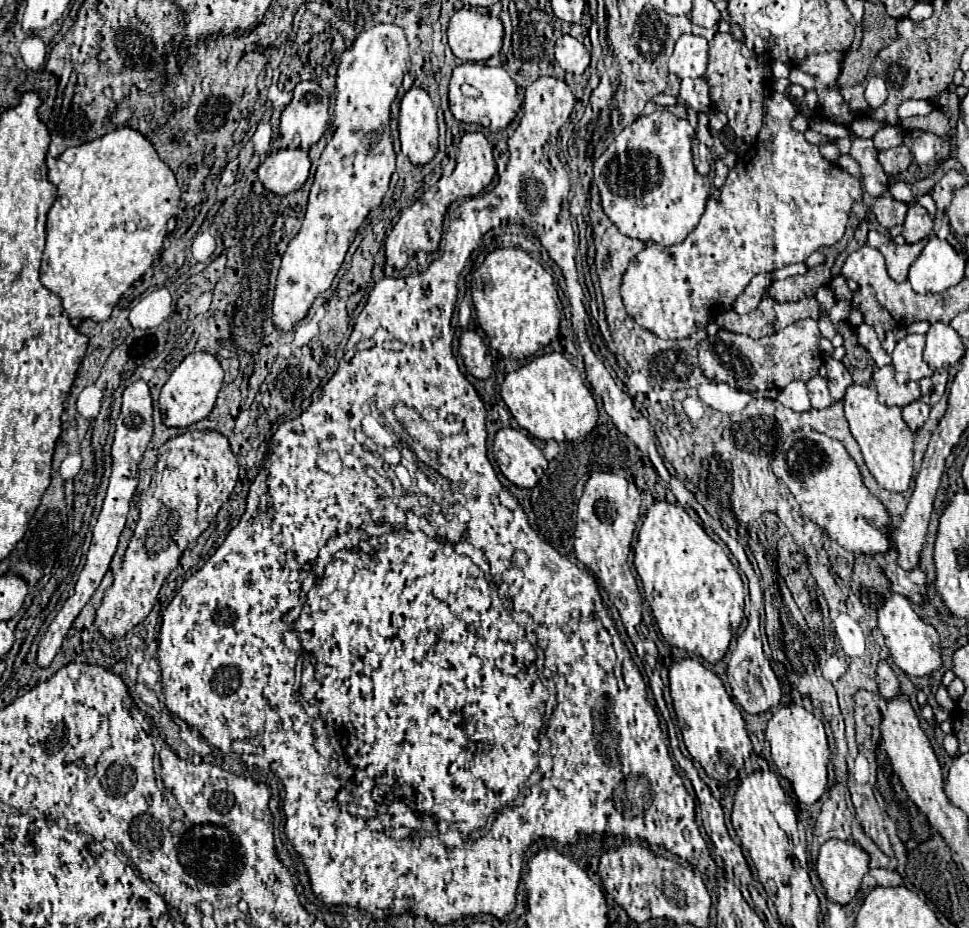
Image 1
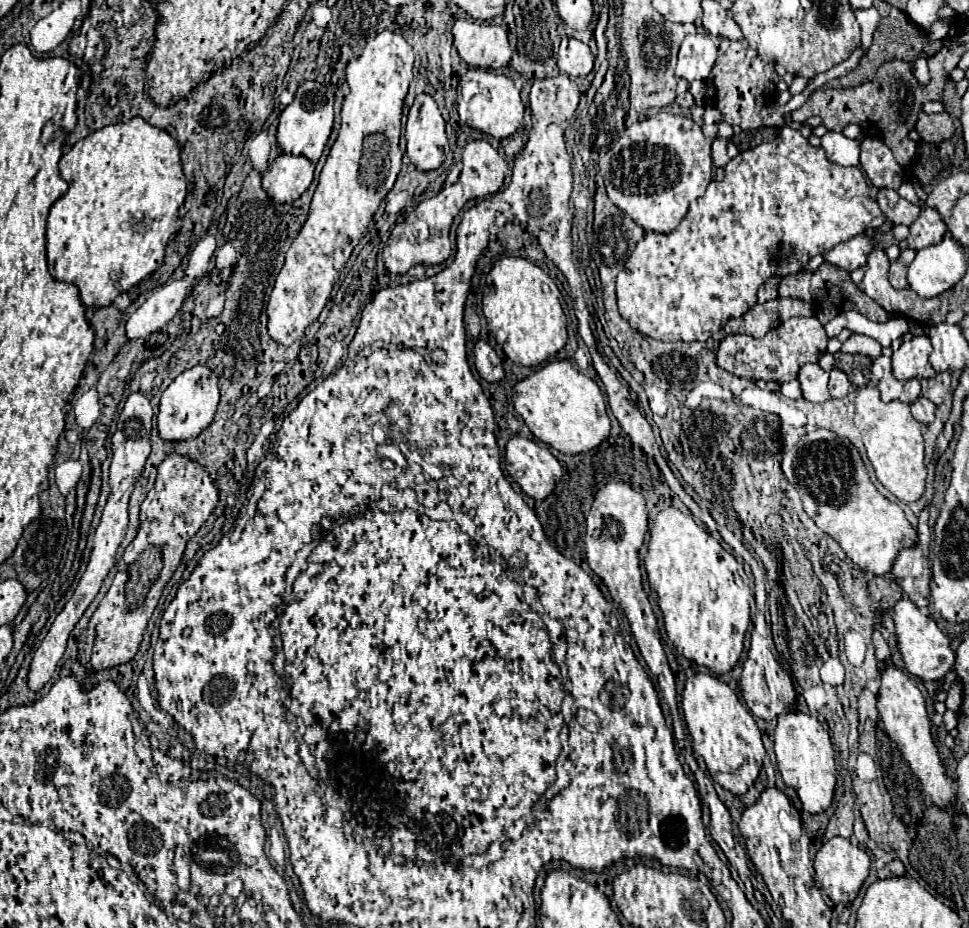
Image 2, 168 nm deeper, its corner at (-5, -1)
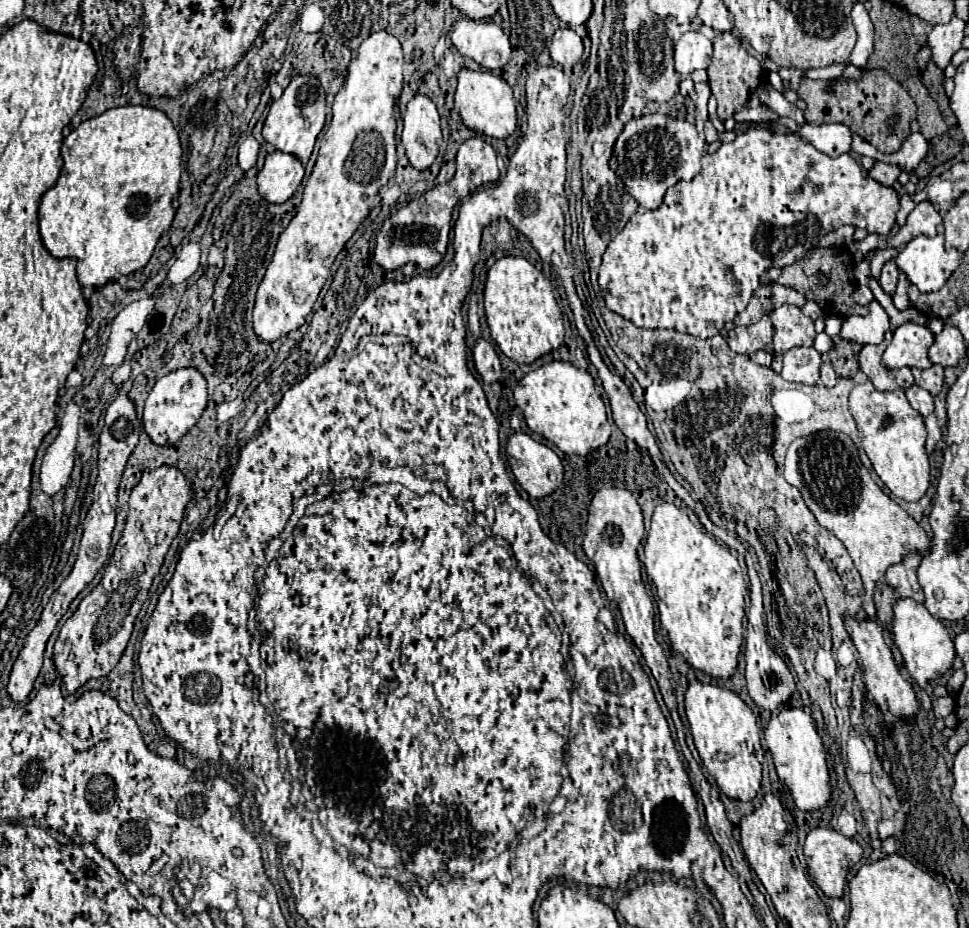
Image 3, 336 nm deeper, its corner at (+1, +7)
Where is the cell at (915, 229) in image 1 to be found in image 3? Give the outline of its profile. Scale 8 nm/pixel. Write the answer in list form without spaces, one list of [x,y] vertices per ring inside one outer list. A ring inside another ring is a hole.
[[[929,201],[917,203],[915,209],[909,213],[907,223],[897,231],[897,235],[893,235],[891,247],[905,247],[917,235],[935,237],[939,225],[941,225],[941,215],[935,211],[931,203]]]

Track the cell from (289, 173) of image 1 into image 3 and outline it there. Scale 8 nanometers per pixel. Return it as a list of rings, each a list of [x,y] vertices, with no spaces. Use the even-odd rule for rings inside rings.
[[[275,151],[267,155],[263,169],[257,173],[257,185],[263,199],[269,203],[285,203],[301,185],[305,171],[295,155]]]

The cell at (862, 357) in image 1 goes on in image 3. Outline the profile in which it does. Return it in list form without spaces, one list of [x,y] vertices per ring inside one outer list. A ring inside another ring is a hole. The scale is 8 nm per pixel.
[[[837,335],[833,337],[833,349],[823,353],[823,361],[831,363],[839,377],[853,377],[859,371],[859,363],[857,363],[859,351],[861,345],[853,341],[845,341]]]

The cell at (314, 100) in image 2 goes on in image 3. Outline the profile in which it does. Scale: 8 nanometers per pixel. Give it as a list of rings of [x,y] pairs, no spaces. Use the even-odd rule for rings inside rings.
[[[297,75],[291,79],[289,87],[283,91],[281,99],[271,103],[269,115],[263,123],[263,139],[271,143],[277,151],[295,155],[303,165],[309,161],[317,135],[325,125],[325,89],[313,75]]]

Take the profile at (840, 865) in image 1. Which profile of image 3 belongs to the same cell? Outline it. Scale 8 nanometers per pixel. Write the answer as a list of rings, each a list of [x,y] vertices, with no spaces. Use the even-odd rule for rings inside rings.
[[[817,827],[807,835],[803,853],[805,853],[809,877],[819,885],[819,889],[827,897],[841,897],[845,891],[845,883],[847,883],[847,871],[861,859],[863,849],[857,841],[843,837],[831,827]]]

